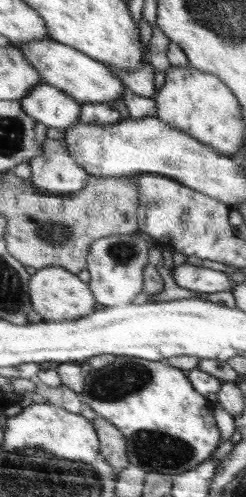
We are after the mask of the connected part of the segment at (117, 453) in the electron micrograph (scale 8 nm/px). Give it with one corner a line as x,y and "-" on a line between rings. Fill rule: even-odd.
96,414
92,423
99,436
99,450
116,474
129,466
126,440
122,432
110,420

